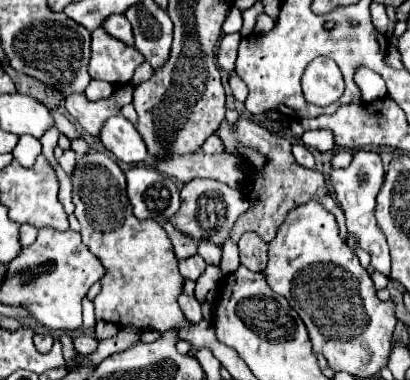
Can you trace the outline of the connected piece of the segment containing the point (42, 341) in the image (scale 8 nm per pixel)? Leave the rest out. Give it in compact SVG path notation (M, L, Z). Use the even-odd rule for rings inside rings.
M37 332L35 334L35 346L37 346L37 350L39 352L51 352L51 346L53 346L53 336L51 334L47 334L47 332Z

